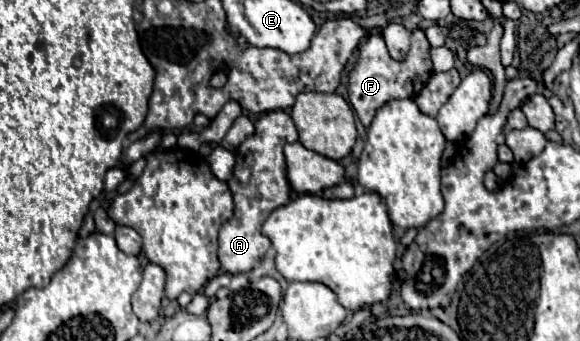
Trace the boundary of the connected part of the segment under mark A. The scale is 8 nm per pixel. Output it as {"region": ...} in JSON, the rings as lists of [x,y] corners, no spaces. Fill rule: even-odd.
{"region":[[[283,110],[277,112],[267,112],[263,114],[257,122],[255,122],[255,134],[249,136],[239,148],[239,162],[245,166],[241,166],[241,170],[237,172],[237,164],[233,170],[233,176],[229,178],[229,188],[235,200],[235,214],[229,222],[225,222],[225,226],[221,228],[219,234],[219,260],[223,270],[227,270],[229,274],[241,274],[241,272],[249,272],[255,262],[261,260],[261,256],[269,250],[271,242],[269,238],[265,238],[261,234],[261,226],[265,222],[265,218],[277,208],[277,206],[285,206],[285,202],[289,202],[291,198],[291,186],[287,182],[287,166],[285,166],[285,156],[283,156],[283,146],[297,142],[297,128],[293,124],[293,118],[289,114],[285,114]]]}

